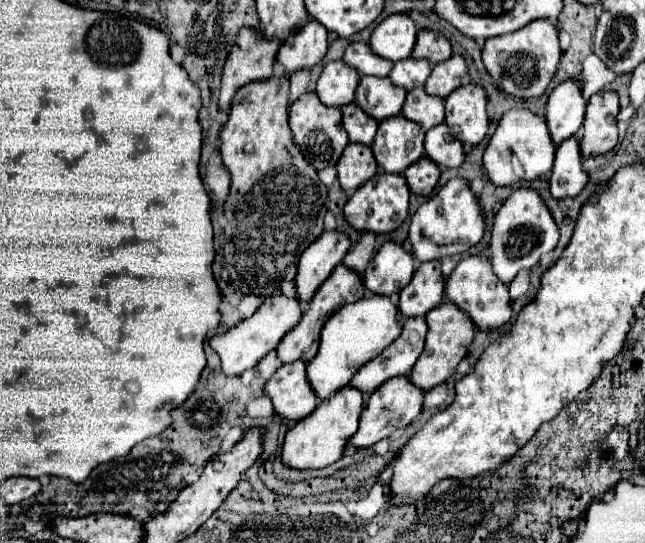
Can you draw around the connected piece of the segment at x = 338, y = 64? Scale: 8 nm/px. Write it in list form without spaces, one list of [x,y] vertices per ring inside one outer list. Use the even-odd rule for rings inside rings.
[[[331,61],[317,81],[317,95],[327,107],[343,107],[353,101],[359,79],[359,73],[343,65],[343,61]]]

